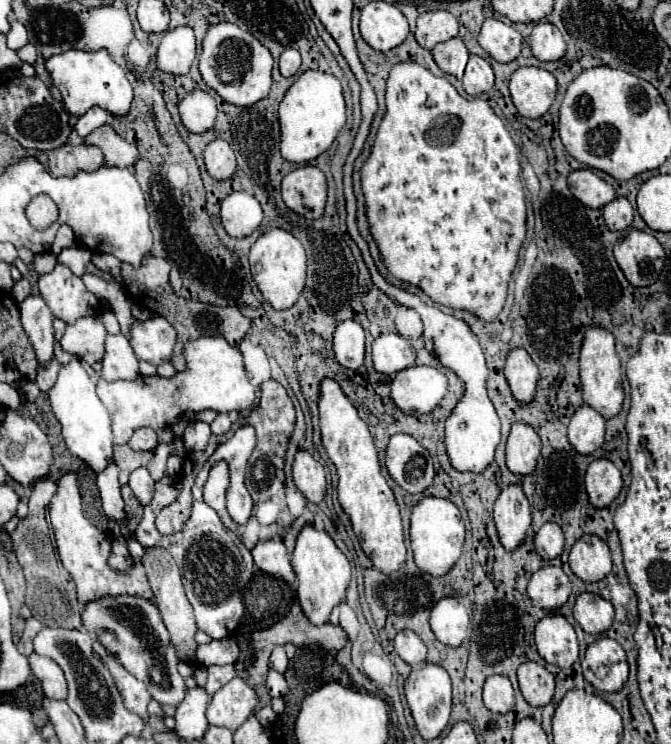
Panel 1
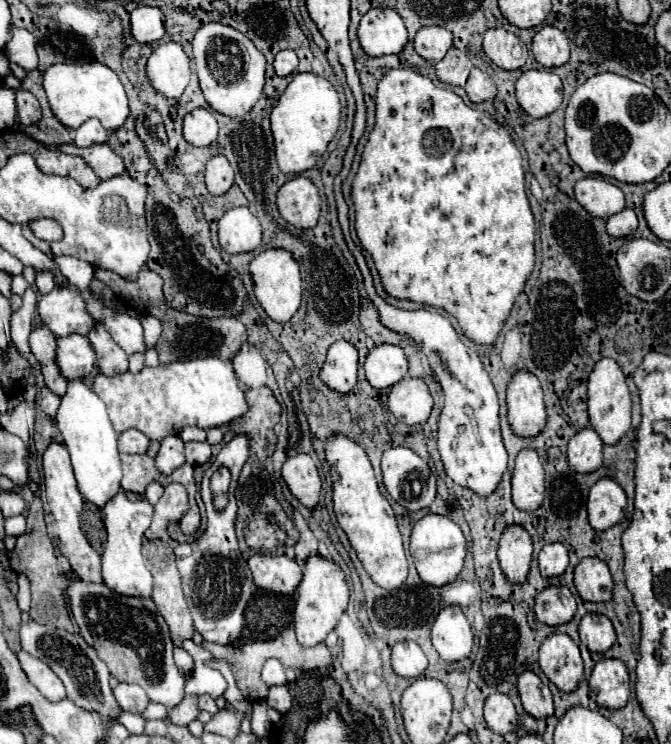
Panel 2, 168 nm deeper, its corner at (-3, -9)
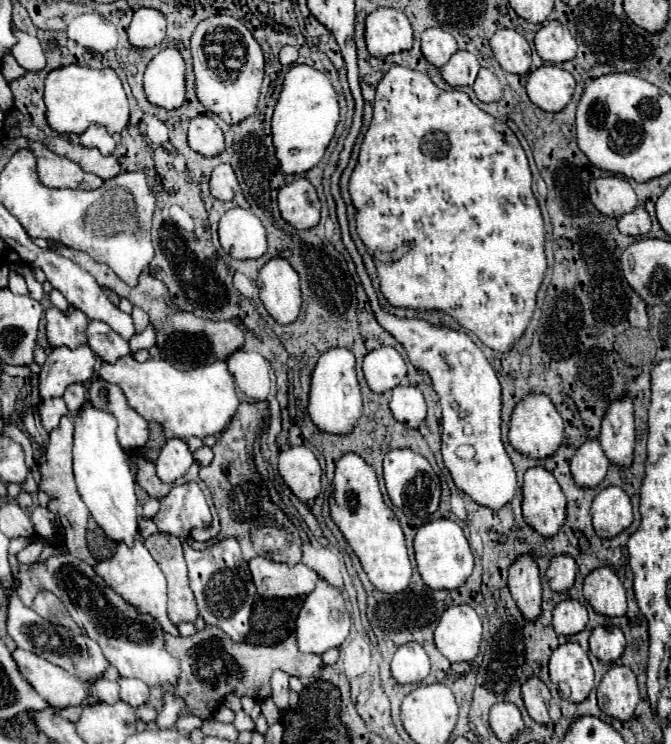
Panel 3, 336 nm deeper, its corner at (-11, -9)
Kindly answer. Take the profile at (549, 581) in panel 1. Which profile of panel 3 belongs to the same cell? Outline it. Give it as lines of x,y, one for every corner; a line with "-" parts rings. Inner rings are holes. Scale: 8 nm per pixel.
566,599
566,601
560,601
556,605
556,609
554,609
554,631
558,635
564,635
564,637
576,635
586,627
586,623
588,623
586,607
580,605
578,601

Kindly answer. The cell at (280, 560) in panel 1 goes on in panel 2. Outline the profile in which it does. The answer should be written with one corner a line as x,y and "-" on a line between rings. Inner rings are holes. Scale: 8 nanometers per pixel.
256,553
248,559
254,583
272,593
292,595
302,581
302,569
286,555
262,555

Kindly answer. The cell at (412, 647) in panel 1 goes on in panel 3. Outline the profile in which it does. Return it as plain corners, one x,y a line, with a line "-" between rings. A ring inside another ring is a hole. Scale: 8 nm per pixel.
406,643
394,653
390,671
400,685
420,683
430,673
430,661
418,643

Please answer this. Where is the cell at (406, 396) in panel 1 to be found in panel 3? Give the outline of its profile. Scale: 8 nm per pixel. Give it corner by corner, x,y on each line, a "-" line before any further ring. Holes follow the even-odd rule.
404,383
392,391
390,411
396,421
400,421
412,429
418,429
426,417
426,401
418,387

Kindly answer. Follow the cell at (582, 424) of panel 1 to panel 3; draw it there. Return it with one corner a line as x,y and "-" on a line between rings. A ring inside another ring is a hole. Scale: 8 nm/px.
590,439
574,453
570,461
570,471
578,487
598,487
606,477
608,465
610,461
604,455
600,443

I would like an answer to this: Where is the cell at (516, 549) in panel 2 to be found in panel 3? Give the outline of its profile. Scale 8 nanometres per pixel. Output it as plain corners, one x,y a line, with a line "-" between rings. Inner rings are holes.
520,557
508,575
508,589
524,619
534,621
540,617
542,603
542,587
538,577
538,565
532,557

